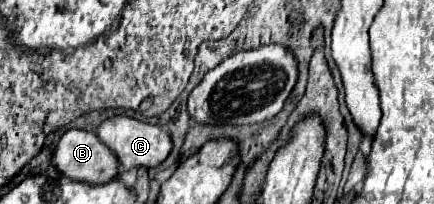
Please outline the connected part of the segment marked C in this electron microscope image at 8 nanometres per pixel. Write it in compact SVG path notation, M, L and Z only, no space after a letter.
M114 115L110 119L104 119L98 125L96 135L116 155L120 169L126 169L126 171L132 167L156 167L168 157L168 153L172 149L170 135L162 127L142 123L142 121L138 121L134 117L126 117L126 115Z

